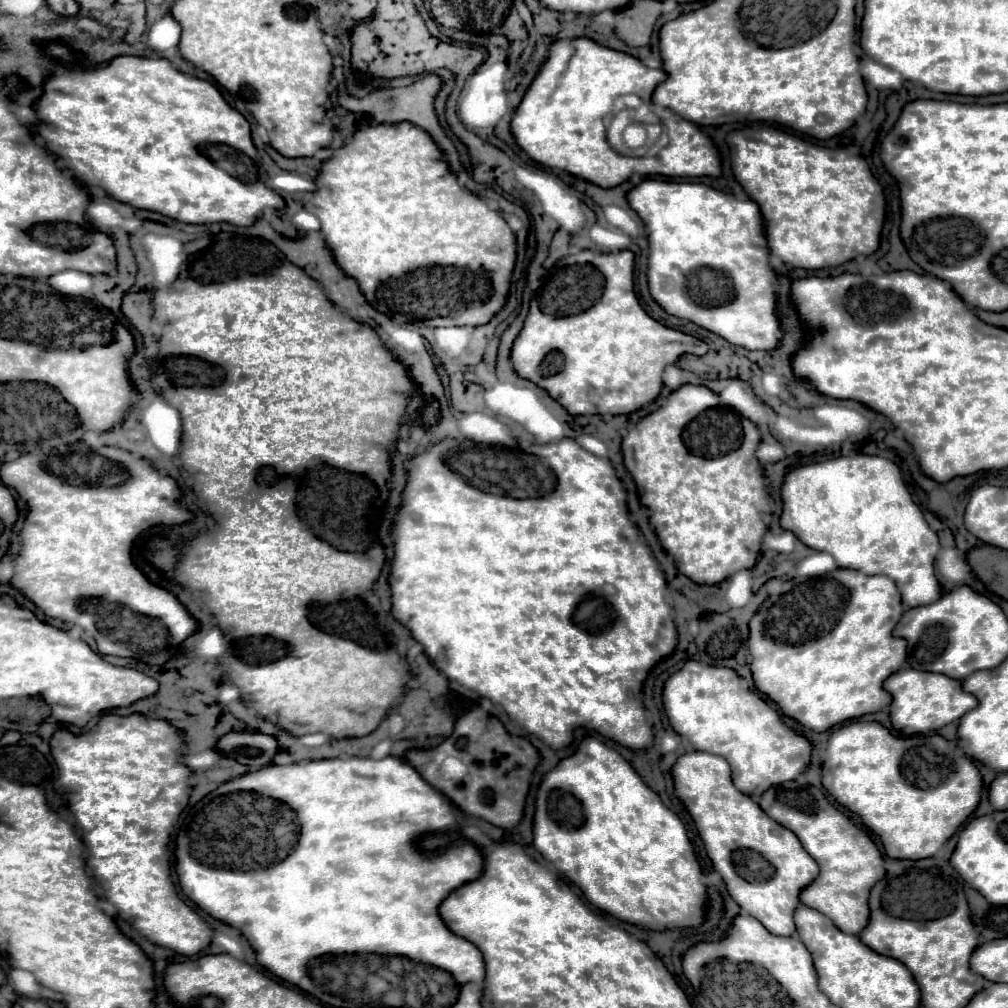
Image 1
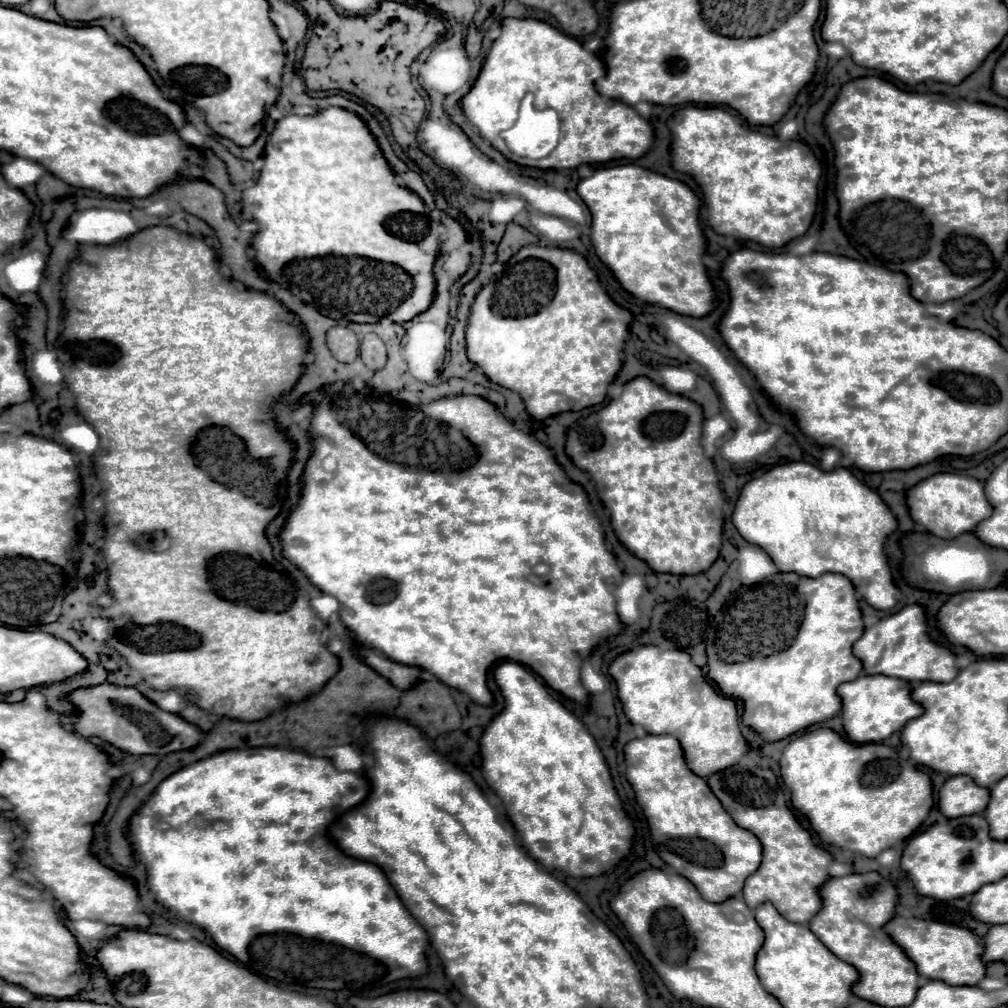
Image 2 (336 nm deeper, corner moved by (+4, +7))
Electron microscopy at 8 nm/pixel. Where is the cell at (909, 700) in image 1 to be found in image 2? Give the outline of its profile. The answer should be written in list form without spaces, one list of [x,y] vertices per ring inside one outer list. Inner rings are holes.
[[[860,675],[854,681],[842,683],[838,693],[842,697],[844,729],[854,743],[880,743],[900,731],[908,719],[916,719],[916,715],[920,715],[920,707],[908,699],[908,695],[912,695],[912,685],[904,679],[888,675]]]

